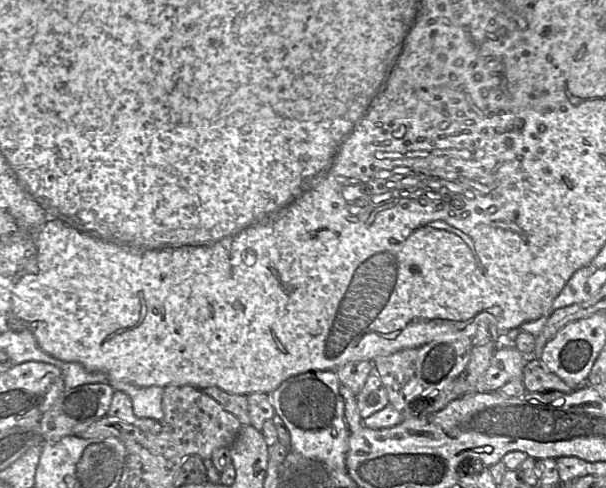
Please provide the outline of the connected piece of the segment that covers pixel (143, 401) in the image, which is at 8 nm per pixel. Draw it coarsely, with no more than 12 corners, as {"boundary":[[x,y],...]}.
{"boundary":[[111,379],[114,390],[129,395],[136,417],[163,419],[165,388],[139,387]]}

